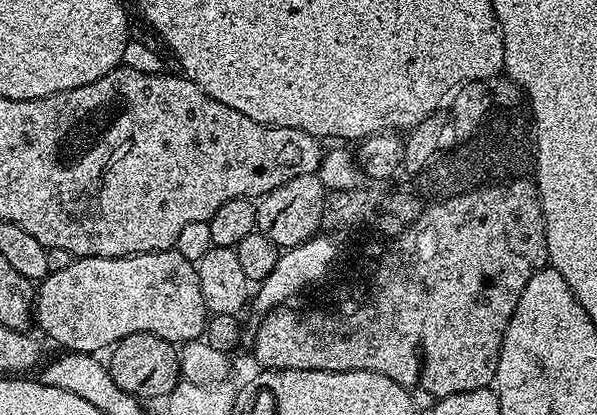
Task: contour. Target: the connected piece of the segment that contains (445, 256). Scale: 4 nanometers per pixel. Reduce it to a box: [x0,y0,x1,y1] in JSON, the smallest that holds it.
[252,181,549,397]

